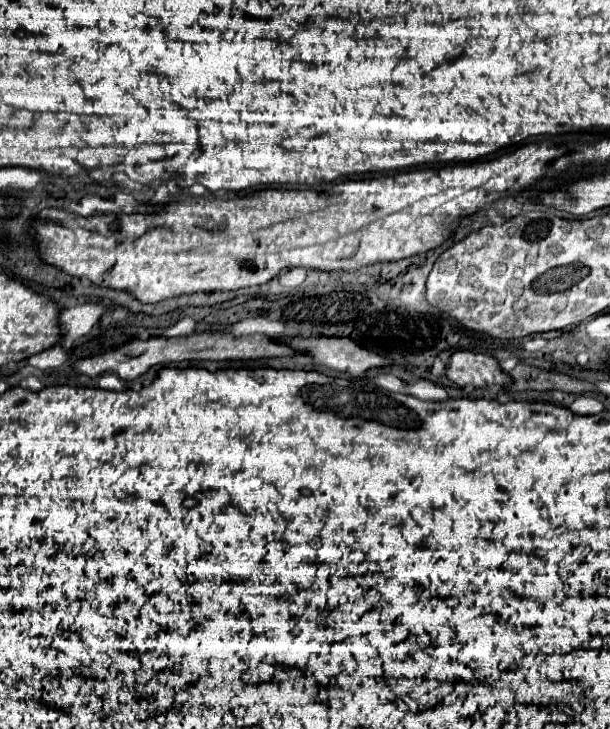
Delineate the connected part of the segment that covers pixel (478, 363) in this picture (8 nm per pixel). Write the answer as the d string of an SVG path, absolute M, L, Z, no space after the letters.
M457 350L451 356L445 376L459 386L473 386L473 388L483 388L483 384L505 386L511 382L509 374L505 374L499 368L499 362L493 356L479 352L475 354L467 350Z

